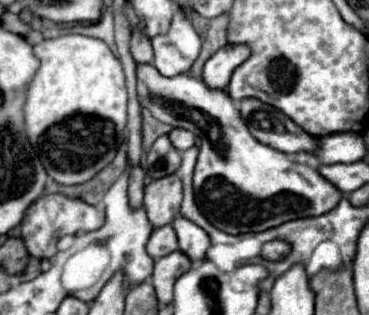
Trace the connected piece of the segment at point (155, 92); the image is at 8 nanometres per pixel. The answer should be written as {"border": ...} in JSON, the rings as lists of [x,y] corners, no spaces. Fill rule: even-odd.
{"border":[[[138,65],[138,97],[142,107],[150,109],[156,119],[168,123],[172,127],[182,127],[192,131],[200,137],[200,155],[194,169],[194,195],[198,209],[204,217],[218,229],[238,235],[238,233],[254,233],[266,231],[270,227],[278,227],[286,221],[302,219],[302,217],[318,217],[332,211],[338,201],[344,197],[338,187],[326,181],[316,169],[308,167],[306,163],[292,161],[286,153],[270,149],[252,137],[242,121],[240,111],[230,101],[230,95],[222,89],[210,89],[202,79],[176,75],[176,77],[162,77],[152,65]]]}

